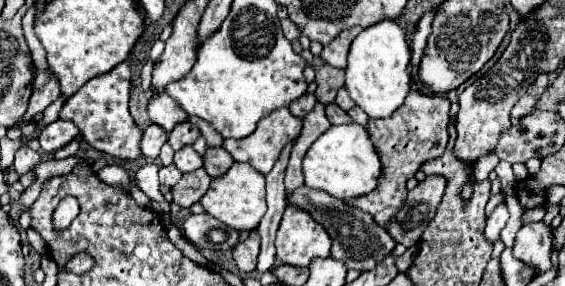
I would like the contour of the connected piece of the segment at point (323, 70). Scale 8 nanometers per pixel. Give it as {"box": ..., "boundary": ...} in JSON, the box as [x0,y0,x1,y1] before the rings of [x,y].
{"box":[301,49,345,105],"boundary":[[[303,49],[301,55],[305,57],[305,61],[309,61],[315,71],[317,71],[317,101],[323,103],[323,105],[329,105],[335,101],[335,95],[337,91],[343,87],[345,83],[345,71],[343,69],[337,69],[337,67],[331,67],[329,63],[325,63],[319,55],[313,55],[309,49]]]}

